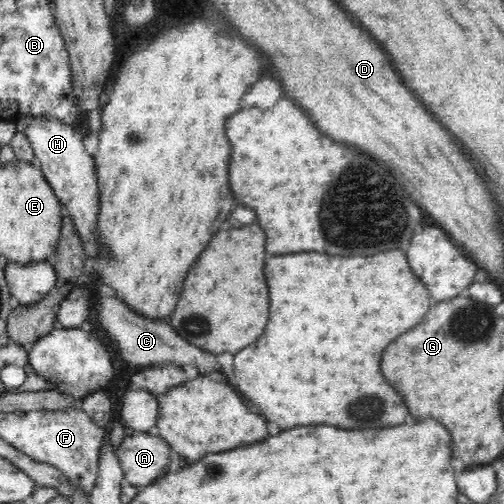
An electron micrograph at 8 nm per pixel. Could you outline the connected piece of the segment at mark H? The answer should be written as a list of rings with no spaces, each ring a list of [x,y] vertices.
[[[30,116],[17,122],[16,130],[24,133],[30,147],[34,151],[34,158],[43,176],[51,186],[63,210],[72,216],[73,224],[78,228],[77,234],[84,242],[96,242],[96,214],[99,212],[100,195],[99,184],[94,171],[94,159],[84,149],[84,138],[73,125],[62,123],[48,117]]]

